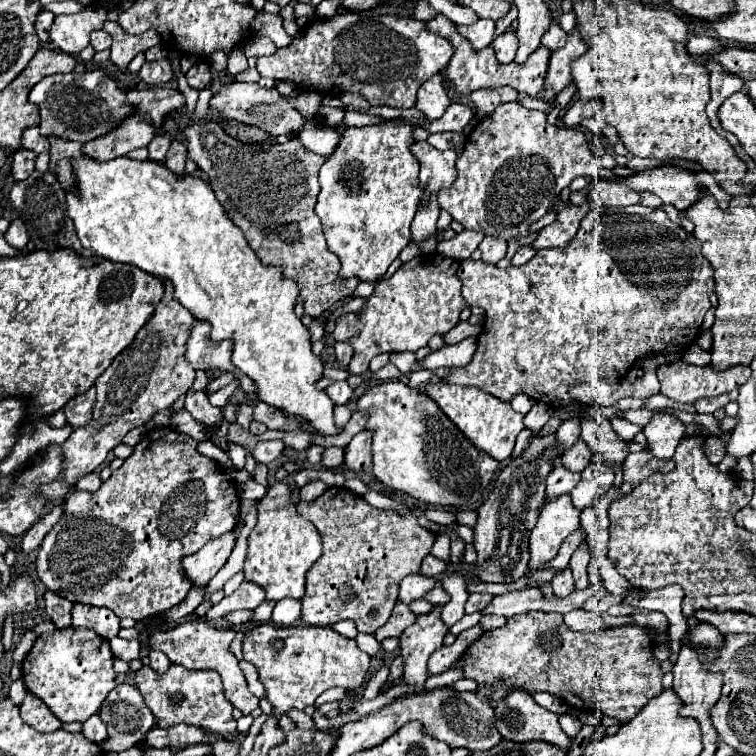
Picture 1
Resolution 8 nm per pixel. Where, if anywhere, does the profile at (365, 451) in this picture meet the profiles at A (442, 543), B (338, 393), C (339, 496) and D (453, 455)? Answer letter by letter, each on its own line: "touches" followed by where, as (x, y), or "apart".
A: apart
B: apart
C: apart
D: touches (371, 446)

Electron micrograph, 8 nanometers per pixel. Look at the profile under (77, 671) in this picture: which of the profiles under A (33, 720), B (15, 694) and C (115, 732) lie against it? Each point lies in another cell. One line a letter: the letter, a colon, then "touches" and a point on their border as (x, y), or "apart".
A: touches (46, 706)
B: touches (25, 685)
C: touches (105, 698)

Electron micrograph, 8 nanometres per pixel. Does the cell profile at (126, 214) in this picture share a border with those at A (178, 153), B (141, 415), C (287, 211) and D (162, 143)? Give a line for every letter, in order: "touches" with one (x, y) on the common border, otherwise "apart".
A: touches (172, 171)
B: touches (177, 299)
C: touches (249, 244)
D: touches (155, 160)

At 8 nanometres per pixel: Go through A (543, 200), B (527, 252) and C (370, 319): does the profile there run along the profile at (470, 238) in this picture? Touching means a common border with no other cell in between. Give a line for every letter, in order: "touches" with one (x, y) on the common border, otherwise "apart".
A: touches (475, 230)
B: apart
C: touches (447, 256)

